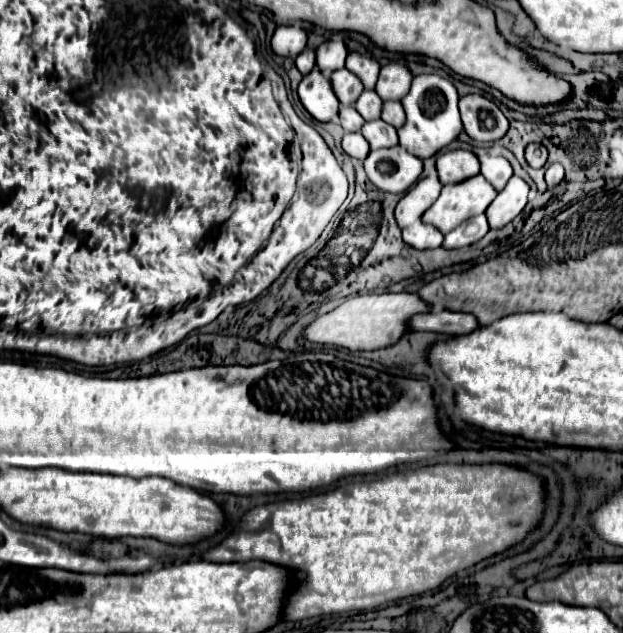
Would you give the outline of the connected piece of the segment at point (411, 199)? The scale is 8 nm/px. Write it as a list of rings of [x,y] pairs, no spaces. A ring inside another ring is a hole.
[[[429,175],[419,179],[397,203],[395,207],[395,219],[399,223],[401,229],[405,229],[407,225],[413,225],[415,221],[421,219],[421,215],[425,213],[425,209],[429,209],[435,203],[435,197],[439,195],[441,183],[437,179],[437,175]]]

